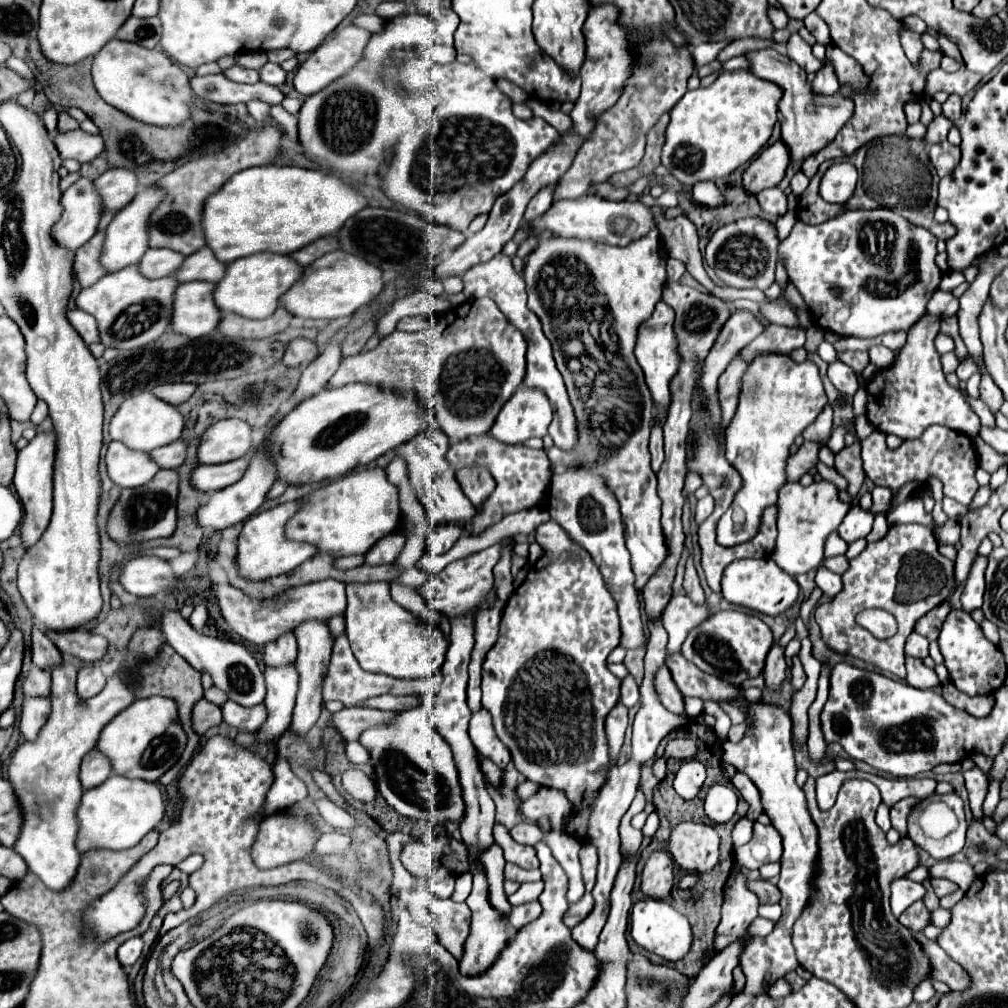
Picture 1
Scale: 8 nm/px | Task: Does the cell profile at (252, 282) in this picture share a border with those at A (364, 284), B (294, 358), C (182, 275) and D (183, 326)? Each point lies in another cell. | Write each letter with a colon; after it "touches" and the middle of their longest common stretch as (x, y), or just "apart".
A: touches (291, 285)
B: apart
C: touches (222, 276)
D: touches (216, 303)

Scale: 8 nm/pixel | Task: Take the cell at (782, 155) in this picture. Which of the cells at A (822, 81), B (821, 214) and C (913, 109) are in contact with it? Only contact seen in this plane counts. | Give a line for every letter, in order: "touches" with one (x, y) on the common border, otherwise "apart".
A: apart
B: apart
C: apart

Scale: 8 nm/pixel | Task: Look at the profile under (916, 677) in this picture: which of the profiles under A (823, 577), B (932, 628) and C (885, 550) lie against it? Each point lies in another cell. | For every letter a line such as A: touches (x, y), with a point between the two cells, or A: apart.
A: apart
B: apart
C: touches (905, 667)

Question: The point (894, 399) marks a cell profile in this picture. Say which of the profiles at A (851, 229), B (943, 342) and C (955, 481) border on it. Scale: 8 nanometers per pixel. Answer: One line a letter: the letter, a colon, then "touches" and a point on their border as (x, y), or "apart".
A: touches (917, 321)
B: touches (934, 344)
C: touches (940, 425)

